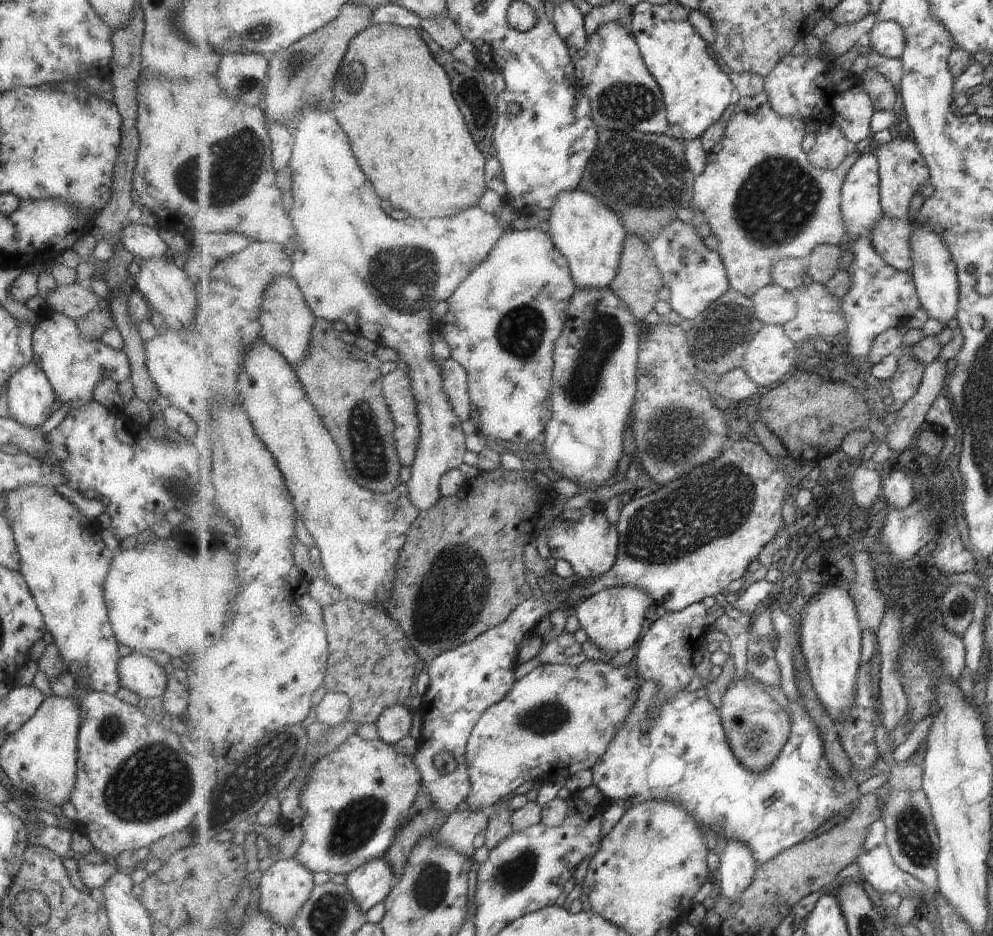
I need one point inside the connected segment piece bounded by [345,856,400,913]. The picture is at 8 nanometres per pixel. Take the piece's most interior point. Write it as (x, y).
(370, 884)

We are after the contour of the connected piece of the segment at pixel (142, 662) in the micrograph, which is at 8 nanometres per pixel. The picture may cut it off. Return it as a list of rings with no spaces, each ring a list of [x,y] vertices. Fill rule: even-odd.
[[[133,651],[119,657],[116,664],[119,686],[127,688],[139,697],[157,701],[166,689],[166,674],[151,657]]]

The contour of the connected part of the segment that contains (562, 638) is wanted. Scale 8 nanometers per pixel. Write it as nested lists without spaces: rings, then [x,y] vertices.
[[[563,631],[553,640],[549,639],[545,644],[541,644],[539,653],[536,655],[538,664],[541,665],[573,665],[579,666],[586,661],[588,656],[584,648],[575,640],[573,633]]]

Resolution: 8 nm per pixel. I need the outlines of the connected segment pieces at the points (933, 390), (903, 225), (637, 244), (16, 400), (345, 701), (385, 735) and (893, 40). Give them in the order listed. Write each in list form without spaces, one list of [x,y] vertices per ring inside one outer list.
[[[937,357],[937,360],[926,366],[924,379],[915,396],[896,413],[895,422],[889,426],[886,439],[896,456],[909,448],[915,432],[926,421],[927,413],[942,394],[948,373],[945,364]]]
[[[887,215],[872,228],[872,243],[887,264],[912,274],[913,259],[910,238],[911,219],[891,218]]]
[[[629,234],[624,242],[624,252],[621,257],[620,269],[609,287],[614,297],[623,299],[642,321],[657,304],[659,292],[664,286],[664,274],[657,266],[652,248],[639,235]]]
[[[31,360],[6,382],[8,416],[22,425],[39,427],[50,415],[55,393],[42,370]]]
[[[328,691],[313,716],[320,723],[337,726],[348,720],[352,713],[352,698],[345,693]]]
[[[393,705],[386,708],[376,725],[381,740],[396,745],[410,734],[414,723],[413,710],[407,705]]]
[[[878,21],[869,40],[877,53],[889,58],[901,58],[908,41],[905,29],[897,21]]]

